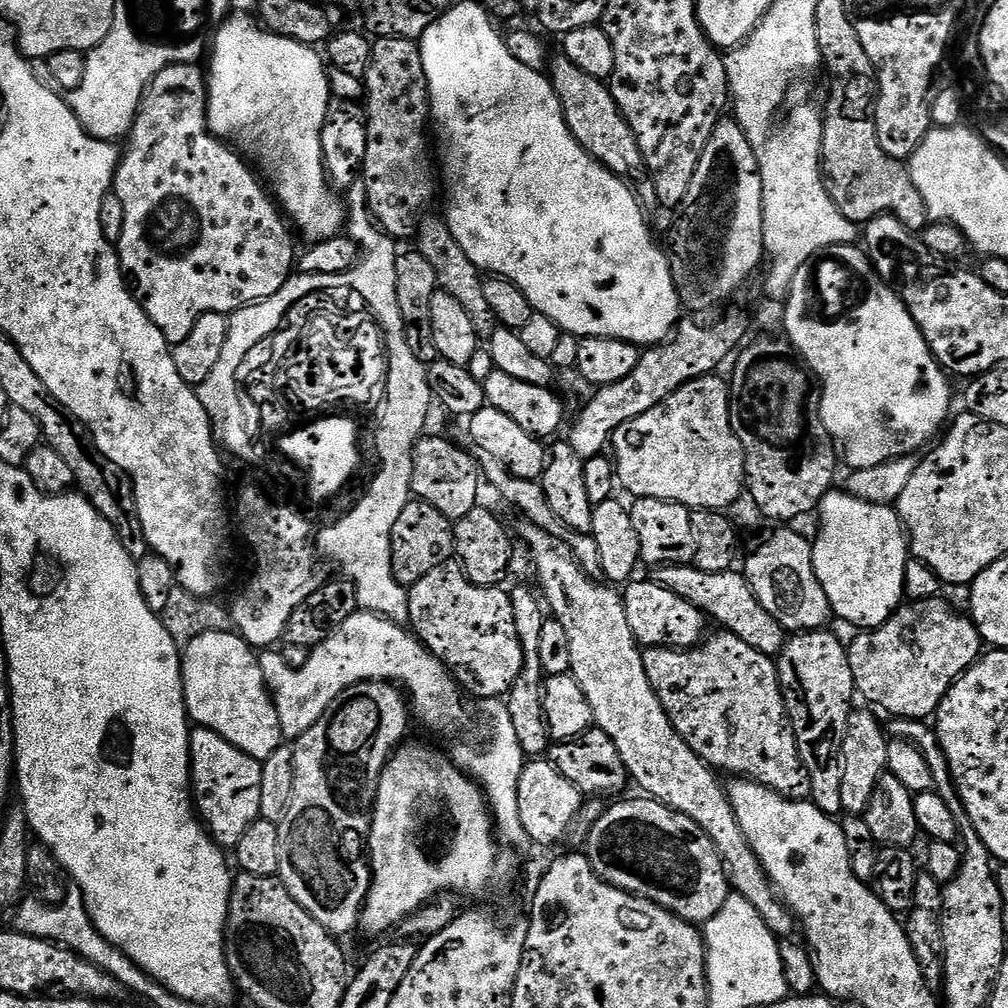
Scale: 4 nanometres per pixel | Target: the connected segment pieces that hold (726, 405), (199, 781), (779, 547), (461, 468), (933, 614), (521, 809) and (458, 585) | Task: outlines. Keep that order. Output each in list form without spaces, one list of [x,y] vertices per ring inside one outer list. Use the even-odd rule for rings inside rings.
[[[713,374],[696,377],[674,390],[646,414],[623,422],[612,432],[610,452],[614,457],[618,484],[632,498],[658,498],[678,502],[690,510],[719,512],[739,498],[745,491],[744,451],[738,434],[734,434],[730,422],[730,388]]]
[[[193,727],[190,732],[192,755],[192,795],[194,807],[209,836],[225,850],[235,849],[237,842],[260,819],[262,806],[262,763],[238,750],[214,730]]]
[[[780,526],[769,540],[764,540],[748,556],[742,565],[745,580],[758,598],[762,610],[766,614],[774,614],[777,622],[786,630],[810,632],[825,627],[834,613],[826,598],[826,590],[822,590],[822,582],[818,582],[812,557],[813,541],[808,540],[800,532],[791,532],[791,527]]]
[[[425,434],[412,451],[412,496],[434,506],[445,518],[453,522],[466,518],[470,510],[481,503],[482,475],[471,454],[459,444],[444,436]]]
[[[937,598],[934,600],[913,600],[905,603],[903,606],[897,608],[895,614],[882,626],[878,626],[871,630],[864,630],[856,634],[856,637],[852,640],[852,644],[850,640],[847,649],[850,670],[852,671],[854,682],[856,683],[857,693],[859,693],[861,697],[864,695],[865,698],[869,700],[869,705],[875,706],[874,704],[877,704],[878,707],[885,708],[890,714],[889,717],[892,718],[927,721],[929,718],[935,717],[938,706],[942,702],[942,698],[948,693],[953,682],[980,659],[982,655],[982,641],[979,630],[977,630],[975,624],[972,623],[967,615],[959,616],[959,614],[944,601],[944,598]]]
[[[532,758],[527,761],[518,781],[518,816],[529,841],[535,844],[556,844],[568,836],[568,831],[580,819],[586,803],[584,793],[554,766],[551,759]]]
[[[456,562],[434,566],[430,574],[418,578],[418,582],[408,588],[408,624],[416,639],[446,665],[465,693],[473,692],[481,701],[507,697],[524,665],[518,626],[514,626],[512,597],[502,589],[500,586],[483,588],[471,584]]]

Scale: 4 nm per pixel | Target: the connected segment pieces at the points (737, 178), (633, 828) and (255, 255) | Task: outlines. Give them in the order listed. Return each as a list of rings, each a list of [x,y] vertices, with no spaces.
[[[722,118],[702,150],[698,170],[690,178],[686,198],[675,213],[676,221],[668,232],[666,251],[672,267],[674,286],[680,295],[681,305],[692,312],[708,312],[728,300],[752,275],[760,263],[766,260],[764,251],[764,191],[758,158],[750,146],[747,134],[735,119]]]
[[[639,798],[640,800],[624,800],[621,799],[619,802],[621,804],[616,804],[613,806],[605,807],[603,814],[598,818],[598,822],[594,822],[590,827],[587,829],[588,832],[588,849],[586,849],[586,855],[588,858],[588,861],[590,862],[592,869],[595,870],[598,875],[600,875],[601,878],[606,881],[610,886],[614,886],[615,888],[621,888],[622,890],[626,890],[630,894],[634,894],[635,896],[641,896],[642,898],[646,898],[650,902],[654,902],[658,906],[662,906],[665,908],[668,912],[672,912],[677,916],[678,918],[682,918],[683,920],[689,920],[690,923],[695,924],[697,926],[704,926],[707,925],[712,919],[714,918],[714,914],[718,914],[722,910],[722,906],[724,904],[728,903],[728,898],[730,895],[730,877],[728,875],[728,870],[724,866],[724,859],[721,858],[721,856],[718,854],[718,850],[714,846],[714,842],[710,842],[710,838],[706,834],[706,830],[702,830],[702,826],[698,826],[698,822],[694,822],[694,818],[686,818],[686,814],[682,814],[678,810],[674,810],[670,806],[666,806],[662,802],[658,802],[657,800],[651,799],[651,798]]]
[[[169,64],[149,82],[140,108],[136,112],[136,121],[132,123],[132,130],[126,137],[127,144],[128,149],[126,147],[123,149],[114,181],[114,194],[122,202],[122,210],[126,210],[126,222],[122,222],[122,238],[118,245],[120,269],[124,271],[124,279],[130,285],[133,296],[150,318],[150,322],[154,322],[154,326],[158,326],[158,330],[162,330],[169,346],[182,342],[182,338],[186,338],[186,334],[190,334],[194,322],[198,322],[198,318],[202,318],[202,314],[211,312],[231,314],[248,304],[268,300],[274,294],[278,294],[278,290],[282,290],[282,286],[289,276],[293,275],[294,265],[298,260],[298,248],[296,252],[295,246],[292,245],[293,233],[290,231],[281,209],[274,203],[273,197],[262,187],[257,173],[225,141],[216,139],[209,132],[208,82],[203,67],[200,68],[196,64]]]

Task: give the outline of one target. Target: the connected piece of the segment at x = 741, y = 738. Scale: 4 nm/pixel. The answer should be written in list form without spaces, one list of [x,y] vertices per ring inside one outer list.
[[[723,630],[717,631],[717,633],[717,636],[709,635],[707,639],[697,644],[695,648],[645,647],[643,649],[644,665],[646,666],[646,678],[650,678],[650,686],[654,686],[654,690],[660,695],[660,701],[674,726],[674,730],[678,730],[678,734],[684,736],[684,739],[694,750],[694,754],[702,757],[704,762],[709,764],[713,770],[725,768],[726,771],[733,772],[731,774],[733,777],[747,778],[756,781],[758,784],[765,784],[768,788],[773,788],[774,791],[779,792],[781,796],[787,796],[793,800],[808,800],[812,795],[810,778],[808,777],[808,772],[804,769],[804,763],[796,745],[796,735],[788,722],[788,711],[784,705],[784,695],[780,689],[780,676],[776,673],[776,660],[758,650],[754,650],[754,646],[749,646],[747,642],[742,642],[742,638],[738,638],[734,634]]]

